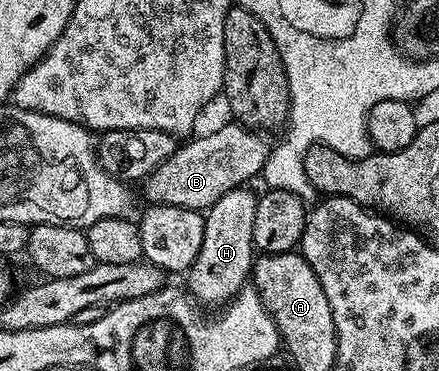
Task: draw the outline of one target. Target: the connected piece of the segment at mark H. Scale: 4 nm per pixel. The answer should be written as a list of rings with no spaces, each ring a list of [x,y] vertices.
[[[250,187],[233,189],[228,195],[220,195],[212,207],[205,210],[204,243],[200,243],[200,255],[188,270],[188,292],[199,306],[221,307],[230,304],[238,292],[247,288],[256,260],[252,227],[256,223],[256,205],[259,194]]]

